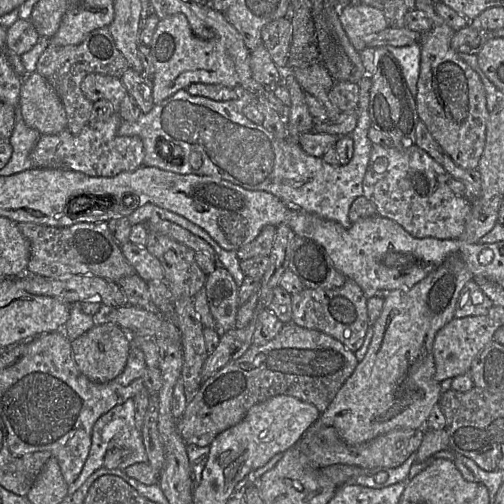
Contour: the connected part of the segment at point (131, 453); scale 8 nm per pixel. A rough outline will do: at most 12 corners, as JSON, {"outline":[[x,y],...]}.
{"outline":[[134,398],[116,405],[96,421],[89,455],[76,492],[113,447],[128,451],[120,470],[148,462]]}

